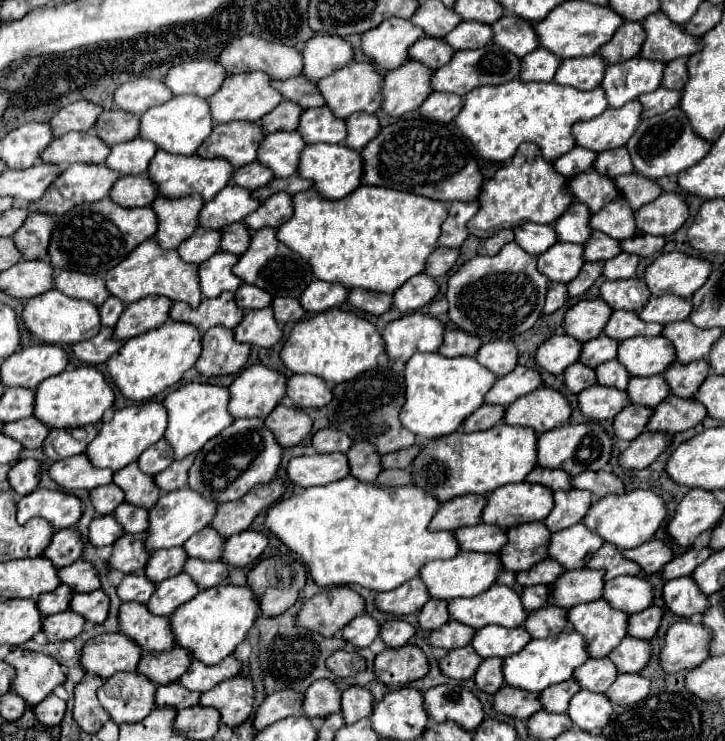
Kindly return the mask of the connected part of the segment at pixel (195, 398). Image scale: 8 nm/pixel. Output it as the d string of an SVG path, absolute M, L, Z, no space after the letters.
M189 383L171 391L165 397L163 407L167 409L169 423L163 437L167 443L171 443L175 459L183 459L191 453L197 453L211 437L219 435L233 423L233 417L227 411L227 401L229 401L227 387L217 387L209 383Z

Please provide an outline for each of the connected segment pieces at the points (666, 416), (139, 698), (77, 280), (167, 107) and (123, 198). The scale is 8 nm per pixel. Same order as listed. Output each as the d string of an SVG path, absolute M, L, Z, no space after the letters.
M669 395L655 409L647 423L647 431L661 431L667 435L677 435L701 423L705 417L705 407L693 399L681 399Z
M117 673L97 689L97 697L117 725L139 723L155 709L155 689L157 685L139 673Z
M61 271L55 277L55 289L73 299L85 299L95 307L101 307L101 303L109 297L101 275L85 275L77 271Z
M195 95L173 97L163 105L151 107L139 119L139 137L157 143L159 149L171 155L193 155L197 147L205 141L205 137L209 137L211 129L213 119L209 115L209 103L207 99L199 99Z
M129 175L117 179L109 191L109 199L121 207L145 207L157 197L155 185L147 175Z

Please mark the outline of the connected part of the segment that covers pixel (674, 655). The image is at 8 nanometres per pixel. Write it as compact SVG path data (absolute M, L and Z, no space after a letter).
M677 621L673 623L665 637L659 651L659 663L665 673L679 673L683 669L693 669L701 665L707 657L707 643L709 643L709 629L701 623L691 621Z

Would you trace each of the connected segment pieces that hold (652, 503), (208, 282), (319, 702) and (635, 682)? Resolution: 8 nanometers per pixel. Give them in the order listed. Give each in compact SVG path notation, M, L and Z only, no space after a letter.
M635 489L631 493L607 495L607 497L593 501L585 515L585 521L581 523L589 527L589 531L595 531L605 543L611 543L617 549L633 549L633 547L643 545L645 541L649 541L655 535L665 515L667 515L667 509L659 495L655 495L653 491Z
M217 251L211 259L199 265L199 287L203 299L213 299L223 291L235 291L241 285L241 279L231 271L237 259L237 255Z
M319 679L311 683L303 695L303 713L307 719L323 719L331 713L339 713L341 695L335 683L329 679Z
M617 675L615 683L609 687L609 691L605 691L605 695L609 697L609 701L613 705L631 705L637 703L641 699L647 697L649 693L649 679L641 677L641 675Z

